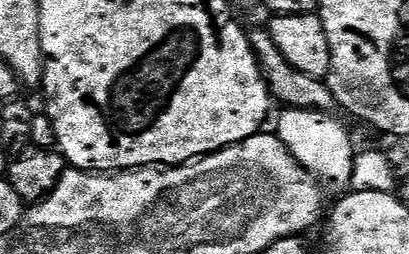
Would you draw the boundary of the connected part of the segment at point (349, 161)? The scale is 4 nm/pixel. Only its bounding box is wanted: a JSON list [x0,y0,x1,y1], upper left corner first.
[275,108,355,194]

